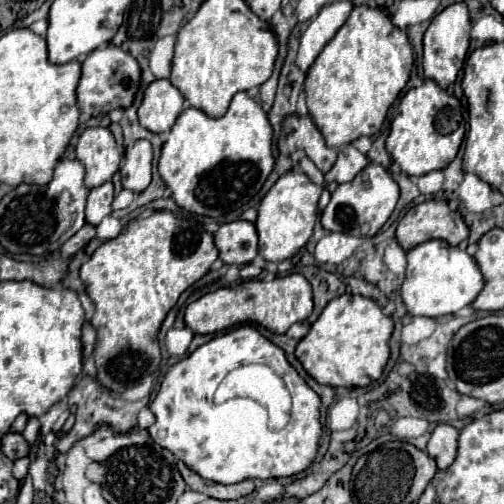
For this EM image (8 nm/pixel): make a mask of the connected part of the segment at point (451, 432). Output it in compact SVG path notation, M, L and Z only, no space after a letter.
M440 423L432 431L426 451L432 459L436 459L438 469L448 469L450 463L454 461L456 449L458 449L458 435L460 435L458 429L454 429L448 423Z

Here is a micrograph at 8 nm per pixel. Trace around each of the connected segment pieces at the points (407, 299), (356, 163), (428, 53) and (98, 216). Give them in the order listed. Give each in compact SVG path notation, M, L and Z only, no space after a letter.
M432 239L416 245L406 253L408 267L402 281L402 301L410 315L444 317L470 305L482 291L484 281L474 259L460 247L452 247L442 239Z
M348 143L338 151L338 159L332 165L330 173L324 175L324 179L326 183L332 183L332 181L346 183L346 181L352 181L366 165L368 165L368 159L360 151L356 151L352 143Z
M454 3L432 19L428 31L424 33L422 67L424 67L426 79L440 83L442 89L446 89L450 83L456 81L458 71L462 69L466 53L468 53L468 43L470 43L468 33L470 33L470 15L468 15L468 9L464 3Z
M106 181L100 187L94 187L88 195L88 205L86 205L86 221L90 225L98 225L106 215L112 213L112 197L114 197L114 185L112 181Z

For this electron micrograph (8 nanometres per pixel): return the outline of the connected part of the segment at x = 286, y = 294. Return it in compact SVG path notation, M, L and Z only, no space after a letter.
M300 273L276 277L271 281L250 279L238 285L226 285L202 295L186 307L186 325L200 335L216 333L240 323L258 323L272 333L286 333L290 325L304 321L312 313L312 289Z

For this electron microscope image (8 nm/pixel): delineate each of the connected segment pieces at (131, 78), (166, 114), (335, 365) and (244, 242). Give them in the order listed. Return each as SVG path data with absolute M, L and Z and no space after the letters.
M116 45L98 47L92 53L88 53L86 61L82 63L82 77L78 83L78 107L80 111L86 111L88 115L106 115L116 107L128 107L138 91L140 83L140 67L138 61L122 51Z
M156 79L146 87L142 105L138 107L140 125L152 133L170 131L182 113L182 105L182 93L168 79Z
M334 297L330 305L320 313L318 321L310 327L308 335L296 347L296 359L302 363L306 373L318 383L330 387L366 387L380 379L388 357L388 339L394 323L382 313L376 301L366 297Z
M244 219L222 223L214 233L214 243L224 263L238 267L248 265L256 257L258 249L256 227Z

